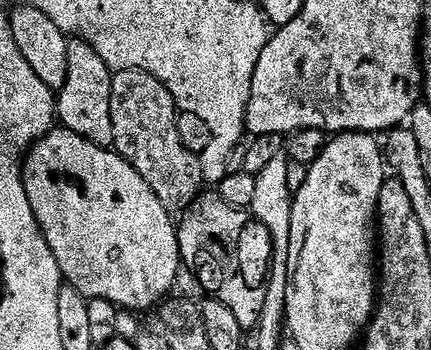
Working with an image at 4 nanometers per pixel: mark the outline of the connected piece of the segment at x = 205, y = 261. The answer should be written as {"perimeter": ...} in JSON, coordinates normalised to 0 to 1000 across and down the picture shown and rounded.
{"perimeter":[[[483,543],[441,586],[413,629],[408,669],[418,740],[464,774],[464,811],[485,849],[513,857],[552,909],[559,940],[592,940],[617,863],[622,780],[631,763],[631,671],[582,603],[534,589],[499,546]]]}

